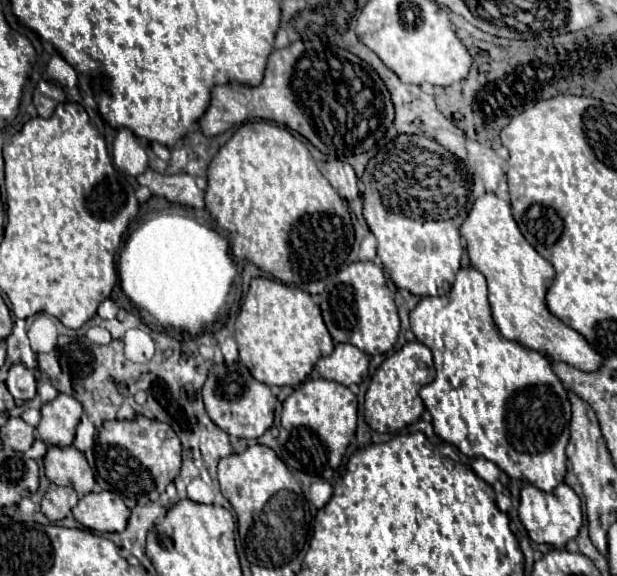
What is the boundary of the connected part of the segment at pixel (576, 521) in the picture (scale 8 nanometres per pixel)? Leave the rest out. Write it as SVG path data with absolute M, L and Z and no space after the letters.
M560 483L552 493L544 493L534 485L526 485L520 491L518 515L534 543L546 543L556 549L564 549L570 539L576 539L582 527L582 503L580 497L566 485Z

